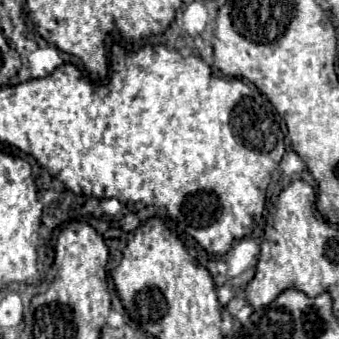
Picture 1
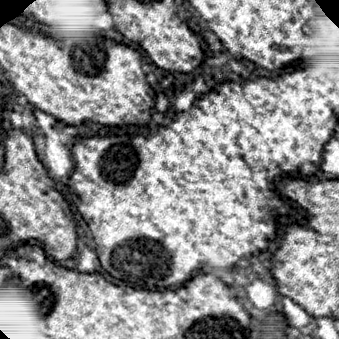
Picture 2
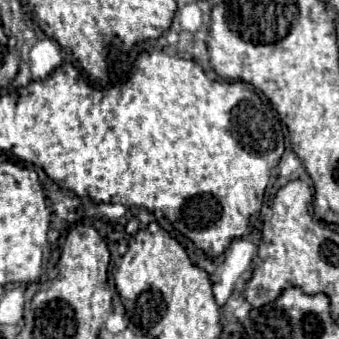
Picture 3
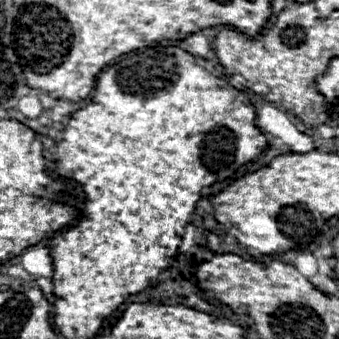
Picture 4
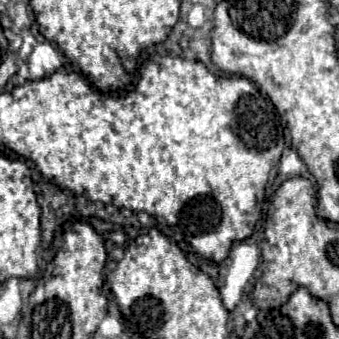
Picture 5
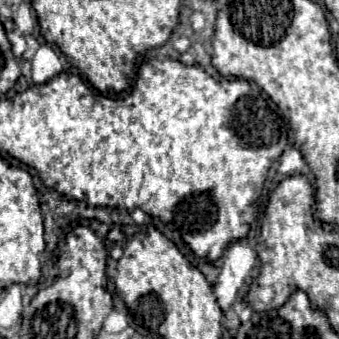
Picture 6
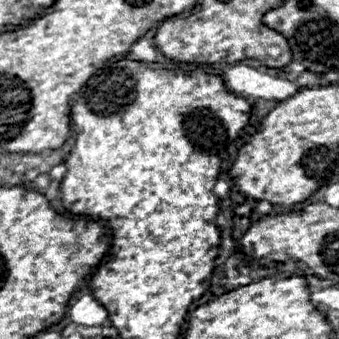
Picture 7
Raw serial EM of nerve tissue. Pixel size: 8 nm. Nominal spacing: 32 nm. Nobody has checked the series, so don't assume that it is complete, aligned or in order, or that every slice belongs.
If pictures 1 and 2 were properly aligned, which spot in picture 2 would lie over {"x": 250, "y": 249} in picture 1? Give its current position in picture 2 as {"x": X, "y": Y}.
{"x": 57, "y": 170}

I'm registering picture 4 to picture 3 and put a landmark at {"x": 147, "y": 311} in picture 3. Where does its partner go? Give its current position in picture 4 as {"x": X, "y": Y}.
{"x": 297, "y": 225}

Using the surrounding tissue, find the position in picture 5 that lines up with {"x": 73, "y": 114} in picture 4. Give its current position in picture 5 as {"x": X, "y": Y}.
{"x": 198, "y": 61}

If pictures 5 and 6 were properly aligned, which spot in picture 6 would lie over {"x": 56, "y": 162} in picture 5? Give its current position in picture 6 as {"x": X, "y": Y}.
{"x": 58, "y": 168}

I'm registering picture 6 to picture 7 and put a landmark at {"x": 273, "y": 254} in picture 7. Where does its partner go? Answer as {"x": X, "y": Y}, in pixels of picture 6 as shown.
{"x": 67, "y": 255}

